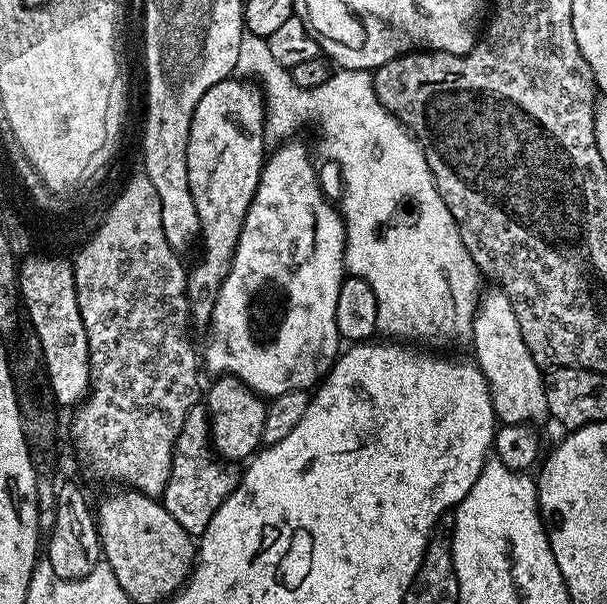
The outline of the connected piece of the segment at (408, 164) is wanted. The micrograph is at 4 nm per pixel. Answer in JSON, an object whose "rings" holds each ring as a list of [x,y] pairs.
{"rings":[[[244,33],[241,40],[241,52],[237,52],[236,71],[244,79],[258,80],[261,83],[261,89],[265,99],[265,134],[268,139],[279,138],[275,140],[287,140],[292,137],[294,130],[299,130],[302,126],[307,126],[310,122],[316,122],[319,130],[323,133],[323,150],[339,165],[339,174],[343,177],[343,206],[341,213],[343,216],[343,225],[347,227],[347,243],[343,245],[343,265],[346,273],[353,278],[364,278],[373,288],[373,296],[377,296],[377,324],[379,325],[378,333],[386,336],[391,340],[411,340],[407,338],[424,338],[425,341],[431,342],[436,338],[439,342],[455,342],[458,338],[464,340],[471,337],[471,324],[475,321],[475,311],[477,303],[481,297],[479,281],[481,275],[479,269],[473,264],[465,244],[461,244],[461,236],[445,200],[441,200],[439,189],[435,183],[435,177],[431,174],[429,164],[423,155],[423,149],[420,148],[419,142],[415,137],[403,127],[377,100],[375,91],[375,79],[367,72],[335,72],[332,73],[325,84],[321,84],[312,90],[301,88],[298,82],[295,82],[290,73],[284,67],[273,60],[273,52],[269,52],[266,41],[254,38],[252,34]]]}

